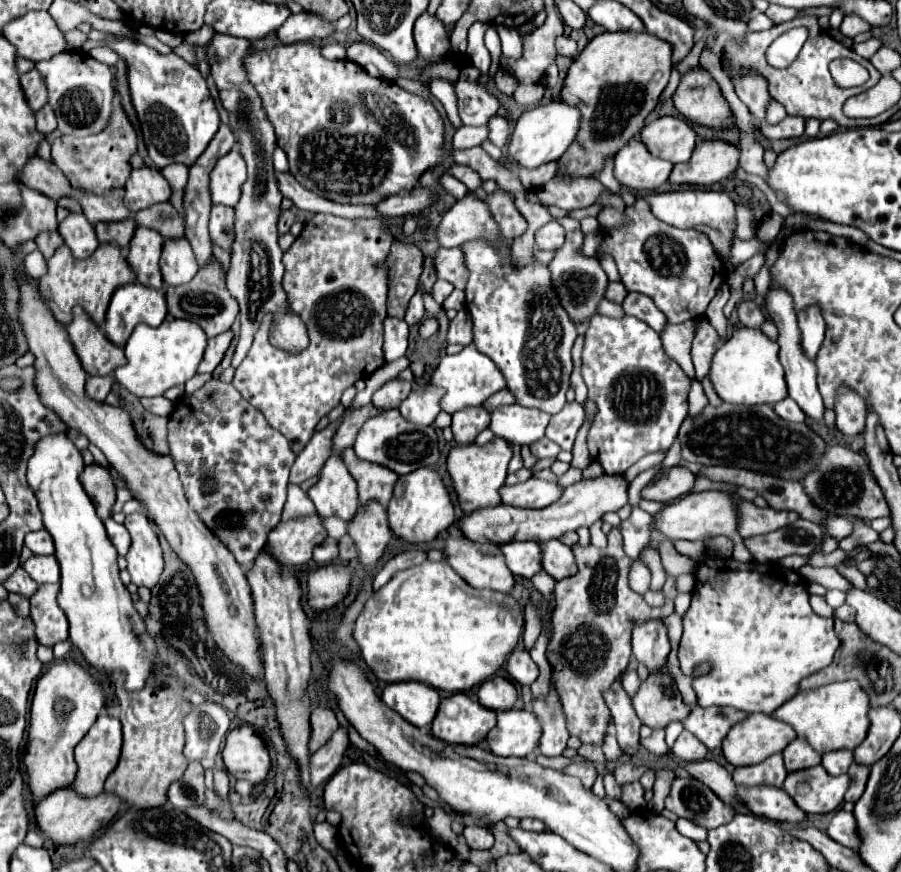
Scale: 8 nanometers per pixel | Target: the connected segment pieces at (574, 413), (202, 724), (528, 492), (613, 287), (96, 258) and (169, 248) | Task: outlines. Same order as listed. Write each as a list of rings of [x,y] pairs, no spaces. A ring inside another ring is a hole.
[[[576,401],[566,403],[564,411],[560,411],[558,415],[552,417],[552,423],[548,425],[546,437],[552,439],[554,443],[558,443],[564,451],[572,451],[576,433],[582,427],[582,423],[584,423],[584,409],[582,409],[582,405],[576,403]]]
[[[204,701],[194,705],[192,711],[182,719],[186,729],[186,747],[184,755],[188,761],[214,759],[220,751],[220,743],[224,741],[230,729],[230,717],[224,707],[212,701]]]
[[[528,479],[518,485],[504,485],[500,489],[502,503],[510,507],[522,507],[522,509],[542,509],[560,499],[562,491],[558,483],[542,481],[542,479]]]
[[[620,281],[608,285],[608,291],[606,291],[606,299],[608,299],[608,301],[622,305],[622,301],[624,301],[626,295],[628,295],[628,291],[626,291],[626,287],[624,287]]]
[[[112,243],[100,245],[88,259],[80,261],[76,259],[66,245],[62,245],[52,259],[48,261],[48,273],[38,281],[40,293],[42,297],[48,301],[50,309],[54,311],[54,315],[64,323],[70,325],[72,321],[72,307],[80,305],[90,319],[96,325],[104,325],[104,317],[106,317],[106,309],[110,303],[112,293],[128,283],[136,283],[136,275],[130,269],[130,265],[126,263],[124,253],[120,251],[120,247],[112,247]]]
[[[186,237],[164,239],[160,271],[166,285],[184,285],[196,275],[198,263]]]

